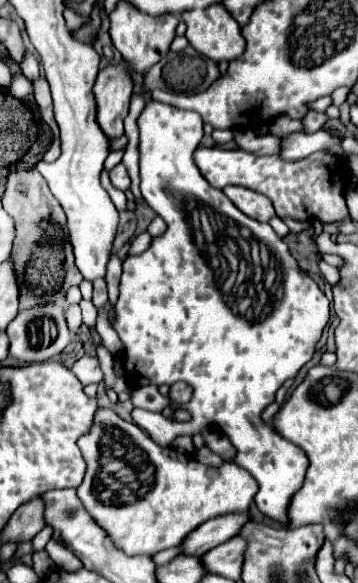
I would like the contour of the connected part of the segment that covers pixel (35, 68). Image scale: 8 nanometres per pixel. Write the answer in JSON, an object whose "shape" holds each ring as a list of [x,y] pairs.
{"shape":[[[26,51],[24,60],[20,65],[22,73],[31,81],[34,82],[40,77],[39,62],[35,56],[30,52]]]}

